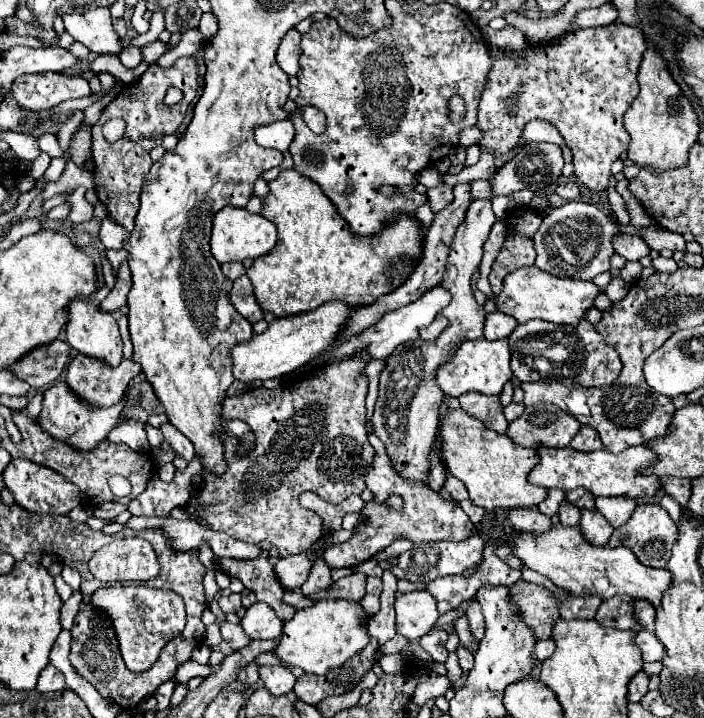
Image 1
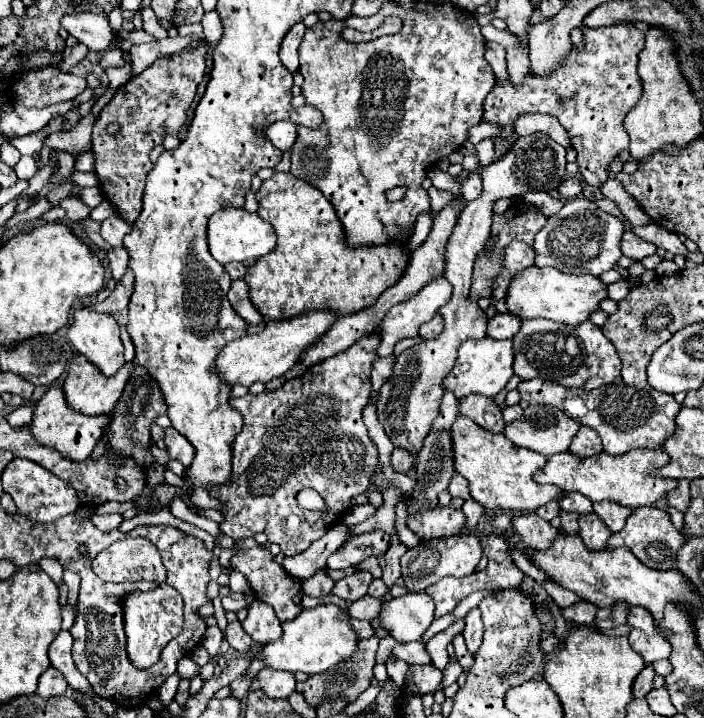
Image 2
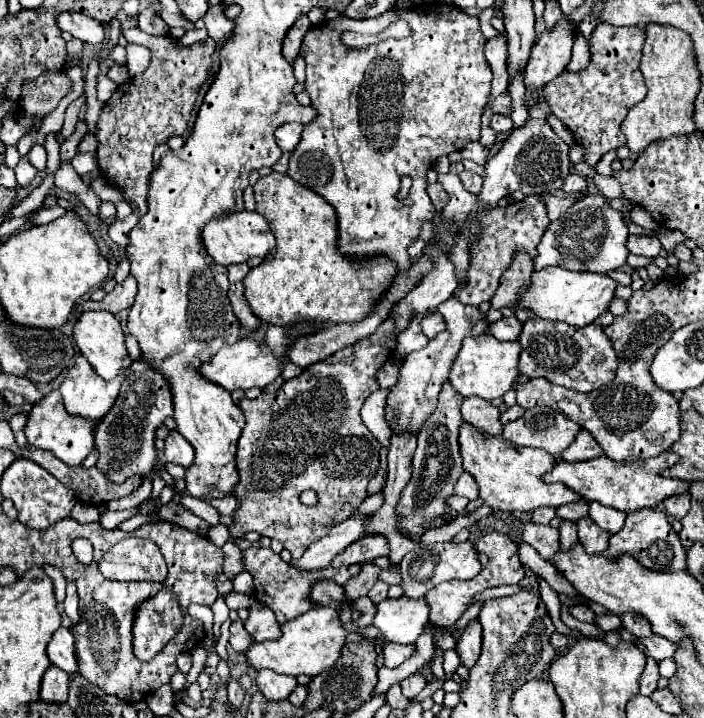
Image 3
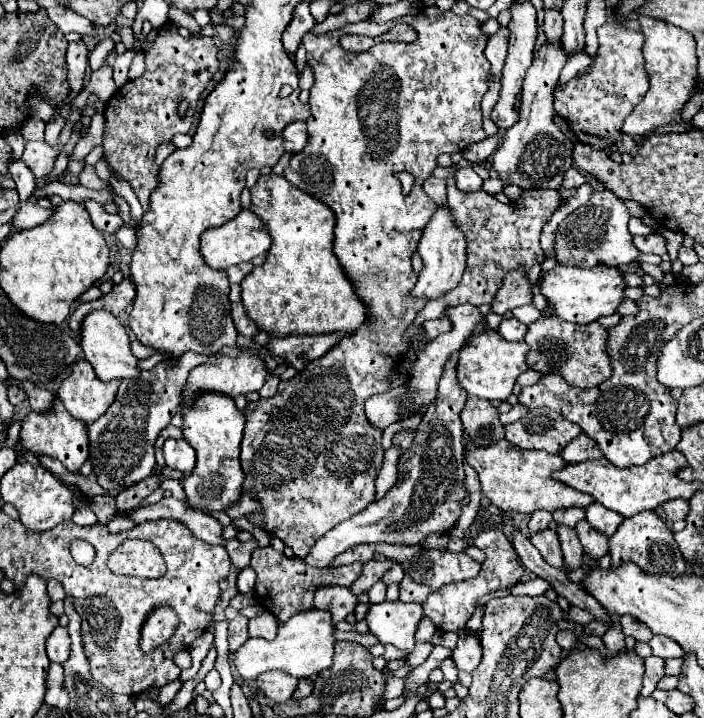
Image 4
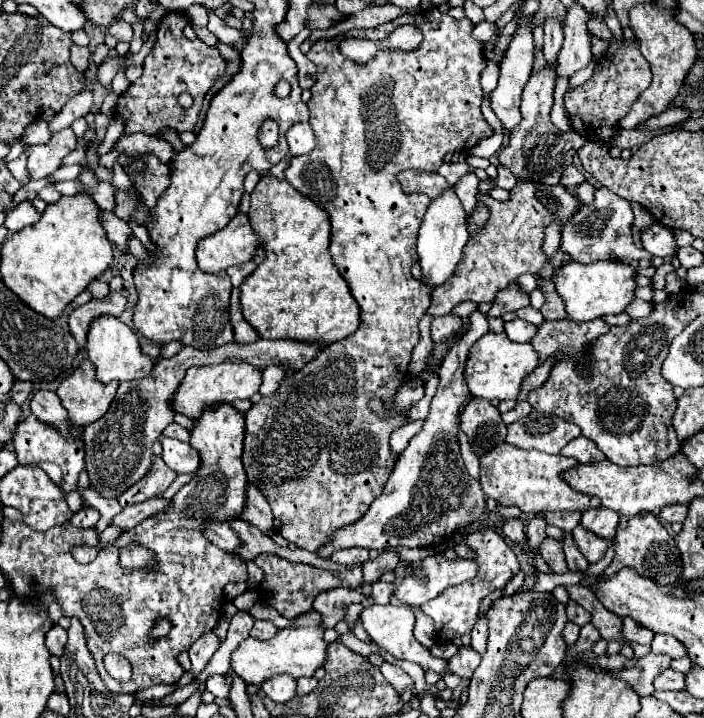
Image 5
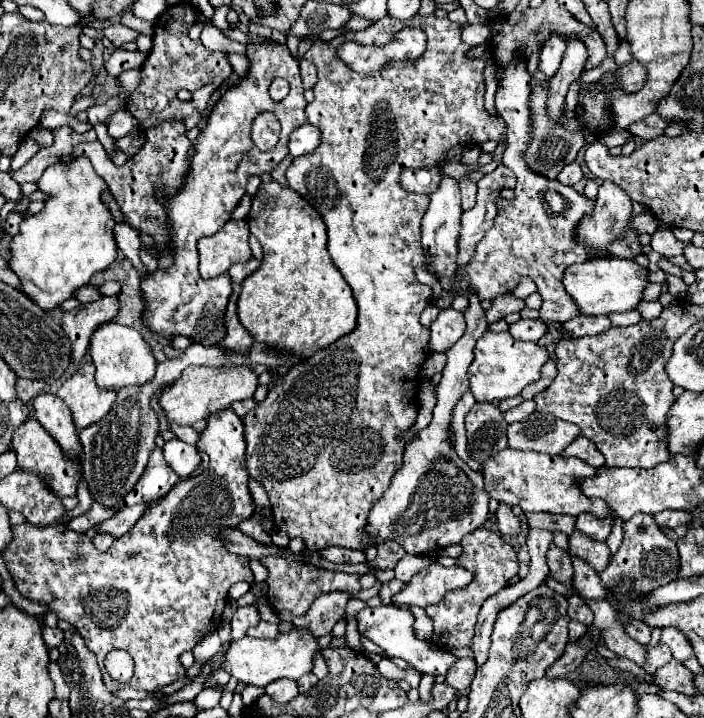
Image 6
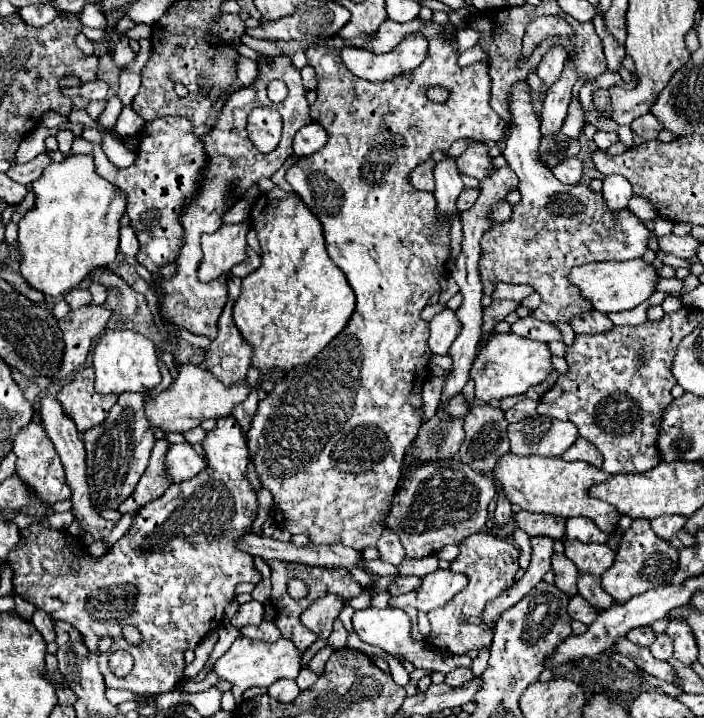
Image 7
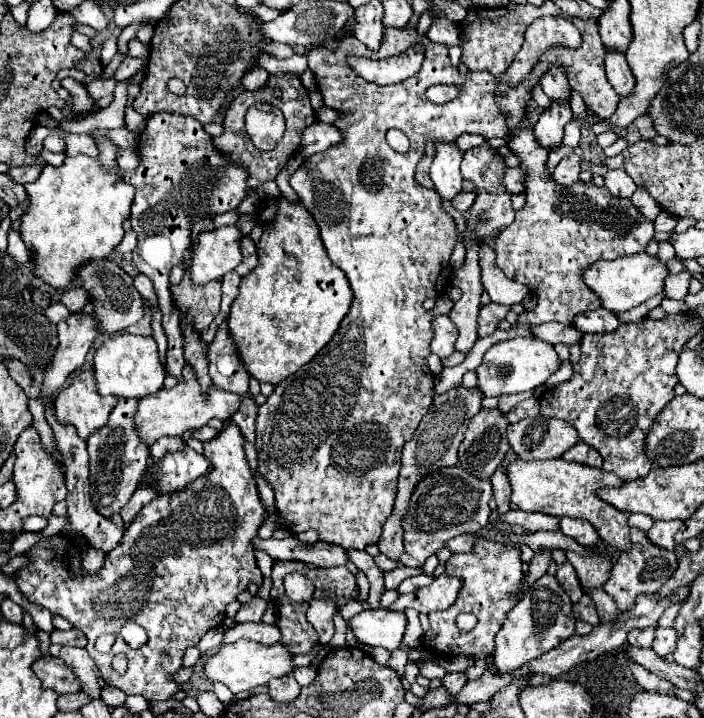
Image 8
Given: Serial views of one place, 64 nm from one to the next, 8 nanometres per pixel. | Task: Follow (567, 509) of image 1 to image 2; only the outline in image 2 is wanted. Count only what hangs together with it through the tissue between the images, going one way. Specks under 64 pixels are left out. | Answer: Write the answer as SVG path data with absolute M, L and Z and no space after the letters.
M560 512L562 518L562 528L560 532L564 536L576 536L578 534L578 514L568 514L568 512Z

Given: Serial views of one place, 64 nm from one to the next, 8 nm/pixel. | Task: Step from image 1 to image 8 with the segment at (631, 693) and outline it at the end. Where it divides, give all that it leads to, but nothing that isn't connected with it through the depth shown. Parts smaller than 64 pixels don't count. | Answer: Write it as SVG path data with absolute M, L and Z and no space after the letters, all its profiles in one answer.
M656 628L656 638L652 644L652 650L658 656L668 656L674 652L676 642L678 642L678 634L674 628Z

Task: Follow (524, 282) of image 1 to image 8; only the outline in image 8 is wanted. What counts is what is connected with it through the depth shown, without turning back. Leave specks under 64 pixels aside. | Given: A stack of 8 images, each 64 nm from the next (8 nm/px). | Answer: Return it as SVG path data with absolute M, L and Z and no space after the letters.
M648 252L622 256L616 260L602 260L592 264L584 272L584 282L600 296L602 306L614 312L626 312L634 306L646 302L648 298L664 292L664 280L670 274L666 262L662 262L658 256L650 256Z

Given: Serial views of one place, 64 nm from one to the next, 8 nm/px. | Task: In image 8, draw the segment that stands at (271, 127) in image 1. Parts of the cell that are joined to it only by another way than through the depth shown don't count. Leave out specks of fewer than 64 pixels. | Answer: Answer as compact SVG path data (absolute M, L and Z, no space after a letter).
M312 124L304 130L302 144L300 144L300 154L302 156L312 156L318 152L324 152L336 144L344 142L344 134L334 126L334 124Z

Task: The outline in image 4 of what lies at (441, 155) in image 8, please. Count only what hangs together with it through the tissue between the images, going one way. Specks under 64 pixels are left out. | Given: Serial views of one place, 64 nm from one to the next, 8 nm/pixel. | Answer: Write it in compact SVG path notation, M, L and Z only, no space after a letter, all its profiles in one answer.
M446 204L436 208L428 224L424 226L418 244L418 254L422 256L424 268L418 272L418 282L412 290L412 296L426 296L428 300L432 300L436 296L442 296L460 282L460 276L466 268L466 234L458 228L452 210Z

